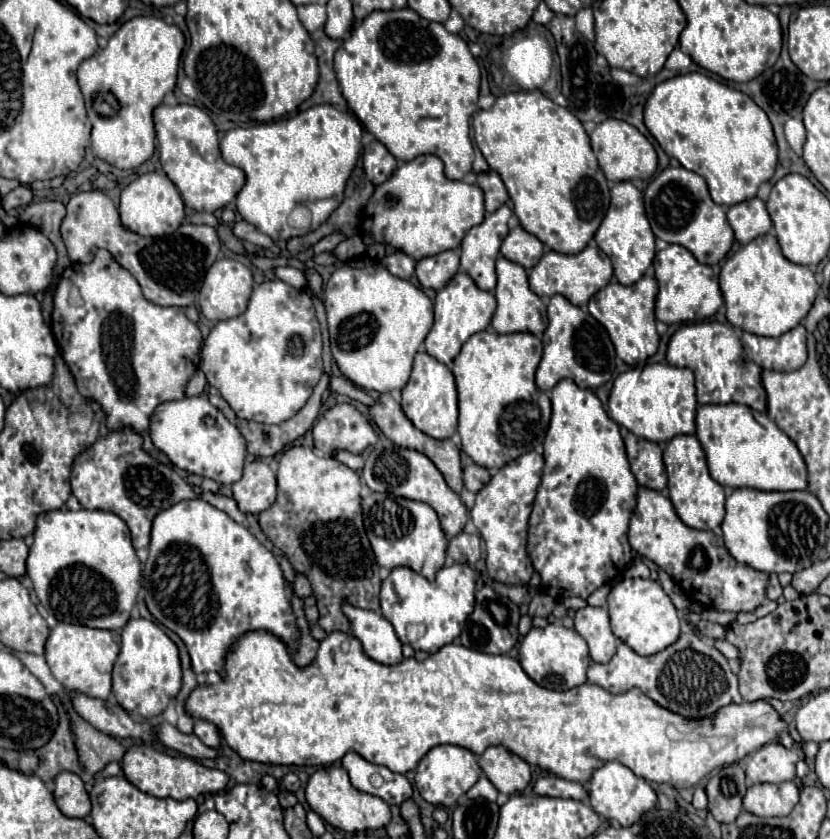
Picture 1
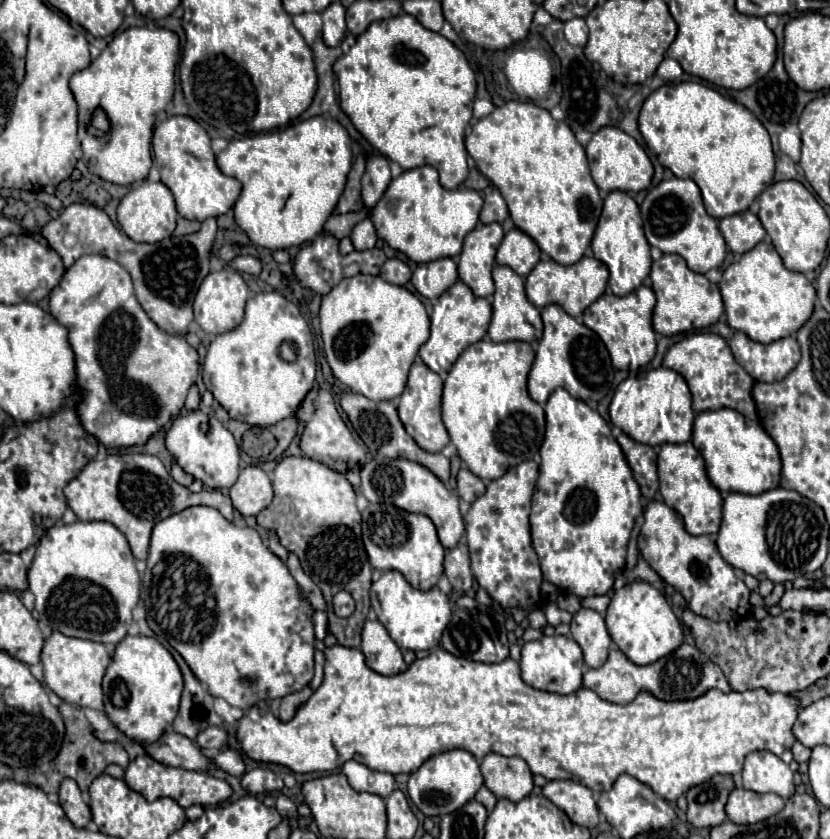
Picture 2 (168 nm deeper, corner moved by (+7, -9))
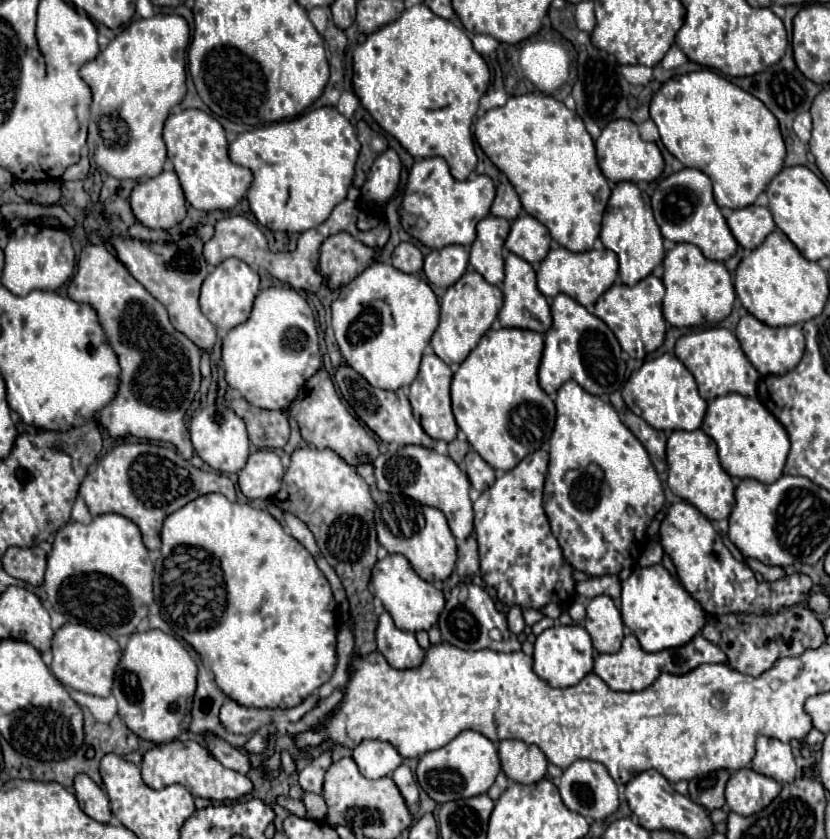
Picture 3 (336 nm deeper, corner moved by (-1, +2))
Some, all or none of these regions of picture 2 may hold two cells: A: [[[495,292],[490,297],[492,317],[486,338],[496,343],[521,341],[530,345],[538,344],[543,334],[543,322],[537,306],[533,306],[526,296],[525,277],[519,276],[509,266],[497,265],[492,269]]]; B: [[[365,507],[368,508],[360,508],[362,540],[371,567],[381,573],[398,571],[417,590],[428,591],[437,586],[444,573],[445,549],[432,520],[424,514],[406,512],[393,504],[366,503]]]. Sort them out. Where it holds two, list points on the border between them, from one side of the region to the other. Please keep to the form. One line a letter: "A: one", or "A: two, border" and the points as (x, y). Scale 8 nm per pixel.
A: one
B: one

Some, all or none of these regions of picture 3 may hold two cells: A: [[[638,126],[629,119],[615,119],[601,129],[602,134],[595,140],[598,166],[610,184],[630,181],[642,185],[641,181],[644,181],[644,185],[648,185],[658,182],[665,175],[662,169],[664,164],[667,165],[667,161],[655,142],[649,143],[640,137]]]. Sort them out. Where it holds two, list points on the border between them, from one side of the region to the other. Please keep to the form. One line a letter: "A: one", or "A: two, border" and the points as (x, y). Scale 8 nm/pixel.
A: one

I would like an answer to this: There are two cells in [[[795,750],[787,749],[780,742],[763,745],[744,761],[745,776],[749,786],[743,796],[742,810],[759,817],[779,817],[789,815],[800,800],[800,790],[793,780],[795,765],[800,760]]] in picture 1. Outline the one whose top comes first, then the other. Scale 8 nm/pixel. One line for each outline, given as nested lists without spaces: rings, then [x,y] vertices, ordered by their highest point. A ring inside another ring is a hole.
[[[771,742],[745,759],[745,776],[749,784],[792,781],[800,758],[795,750],[785,748],[780,742]]]
[[[794,780],[778,784],[749,784],[743,796],[742,810],[766,818],[785,816],[799,800],[800,790]]]

